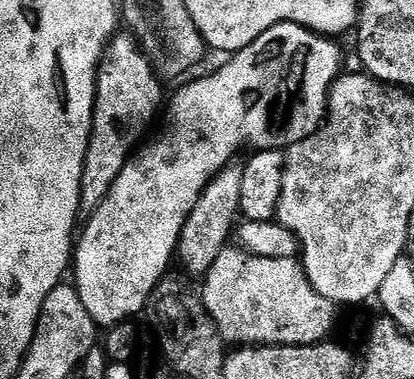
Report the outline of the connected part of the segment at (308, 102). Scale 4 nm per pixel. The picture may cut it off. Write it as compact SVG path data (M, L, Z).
M292 22L276 23L274 27L264 32L254 43L235 53L229 59L231 62L224 63L215 74L210 74L207 78L198 78L195 82L190 82L187 86L180 87L171 98L169 95L168 110L170 106L170 115L167 116L166 123L163 124L162 131L158 134L158 139L151 146L143 145L131 157L130 162L124 168L124 172L120 172L120 176L116 176L116 184L112 184L112 192L108 192L104 204L100 204L100 208L96 208L89 215L90 223L87 224L86 231L83 234L81 231L80 237L76 242L76 249L72 255L72 278L74 274L72 282L80 296L80 304L84 304L88 316L92 316L95 327L109 328L116 326L120 322L133 319L135 317L133 314L140 313L142 309L142 313L147 309L150 293L156 289L158 281L166 275L175 261L180 232L184 228L192 208L196 208L196 200L200 200L204 188L208 188L210 181L224 167L231 165L237 159L234 157L241 150L246 150L245 152L257 152L259 150L285 151L287 148L296 145L298 142L303 142L305 138L316 133L326 117L330 87L334 85L334 79L339 77L340 71L343 69L343 67L341 68L342 50L336 43L338 42L314 33L300 24Z

